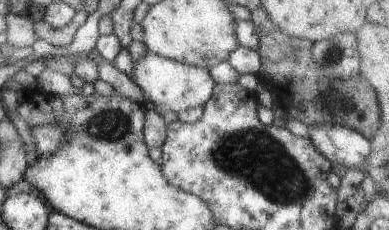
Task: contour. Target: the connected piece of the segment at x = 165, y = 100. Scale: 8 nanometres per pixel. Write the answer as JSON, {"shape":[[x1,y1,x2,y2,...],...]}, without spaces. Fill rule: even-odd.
{"shape":[[148,51,145,56,133,61,132,71,127,76,135,87,139,86,148,107,164,108,176,113,196,106,204,106,211,98,215,86,208,68,177,62]]}

